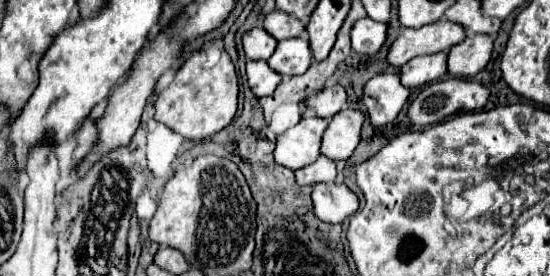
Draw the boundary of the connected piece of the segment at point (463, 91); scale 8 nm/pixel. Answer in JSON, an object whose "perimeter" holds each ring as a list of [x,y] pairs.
{"perimeter":[[[449,78],[449,80],[437,80],[427,84],[419,96],[409,106],[409,118],[411,124],[417,126],[431,126],[441,122],[447,116],[459,114],[459,112],[477,112],[483,110],[483,106],[489,100],[489,88],[485,88],[481,82],[465,80],[465,78]]]}

